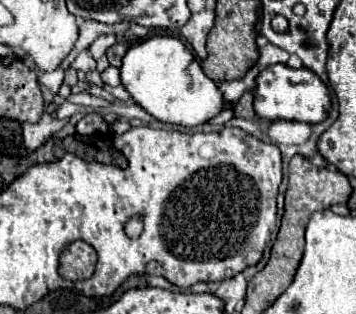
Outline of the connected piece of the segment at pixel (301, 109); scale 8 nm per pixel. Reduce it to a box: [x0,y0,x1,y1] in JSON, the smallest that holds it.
[254,65,332,125]

